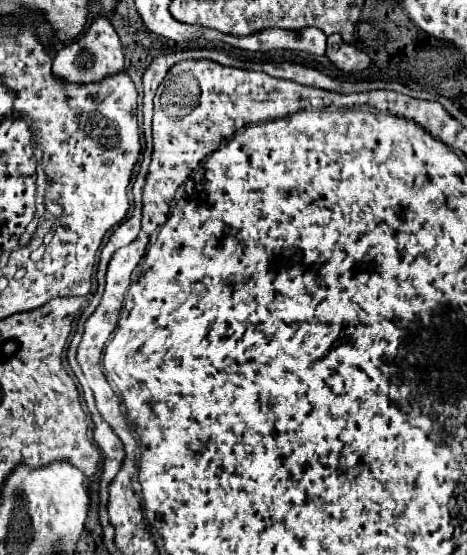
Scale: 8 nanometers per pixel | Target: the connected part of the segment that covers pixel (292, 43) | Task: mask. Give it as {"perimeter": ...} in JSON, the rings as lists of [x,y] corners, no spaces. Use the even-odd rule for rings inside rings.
{"perimeter":[[[270,29],[268,51],[272,49],[290,49],[290,51],[306,51],[312,55],[324,55],[326,51],[326,35],[318,29]]]}

